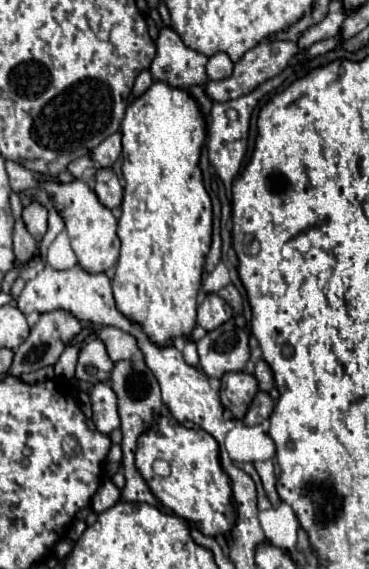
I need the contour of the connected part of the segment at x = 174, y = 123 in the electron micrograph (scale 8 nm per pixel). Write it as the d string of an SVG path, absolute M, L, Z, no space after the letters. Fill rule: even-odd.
M153 82L141 98L133 100L121 122L125 194L121 202L121 218L117 222L121 256L111 286L117 310L131 322L139 324L157 346L173 344L177 338L189 340L197 324L197 292L201 288L205 256L211 246L213 216L199 168L199 152L207 138L205 128L203 114L193 98L185 90L173 88L165 82Z

